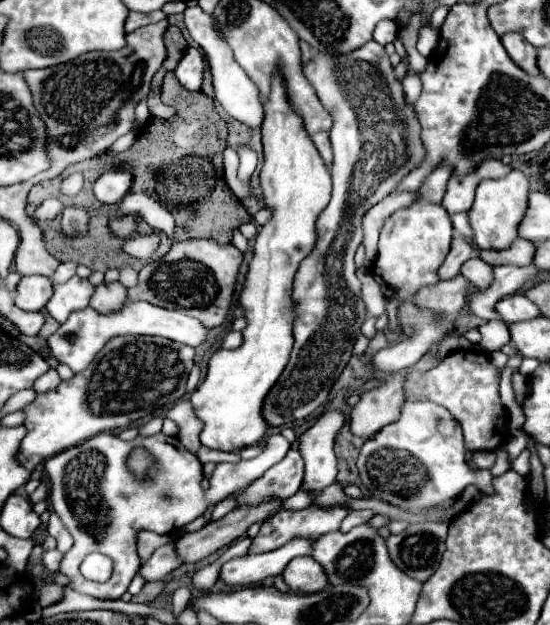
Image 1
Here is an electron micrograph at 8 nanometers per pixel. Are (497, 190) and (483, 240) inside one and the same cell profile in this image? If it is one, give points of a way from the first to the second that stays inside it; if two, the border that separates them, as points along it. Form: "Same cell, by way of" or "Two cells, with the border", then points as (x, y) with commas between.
Same cell, by way of (488, 215)

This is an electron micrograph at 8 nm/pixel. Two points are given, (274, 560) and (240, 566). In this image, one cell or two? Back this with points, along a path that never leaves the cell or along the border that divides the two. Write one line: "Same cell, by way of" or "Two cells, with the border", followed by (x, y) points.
Same cell, by way of (257, 562)

